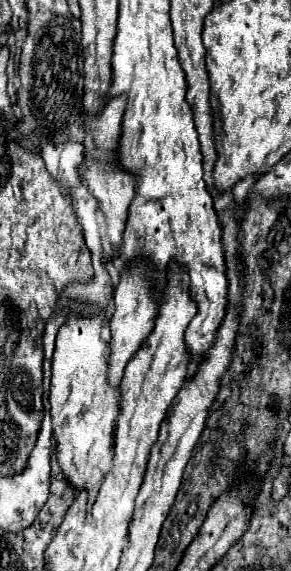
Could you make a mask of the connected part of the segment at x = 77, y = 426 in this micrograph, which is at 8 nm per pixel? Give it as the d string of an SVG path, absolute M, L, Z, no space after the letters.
M71 314L65 328L59 330L55 352L51 360L51 418L53 418L53 436L55 436L55 456L65 480L77 490L85 490L89 500L95 500L101 478L111 468L113 460L113 434L115 434L115 418L119 414L119 388L111 388L107 384L107 358L109 358L109 344L107 344L107 328L109 318L105 314L83 318Z

